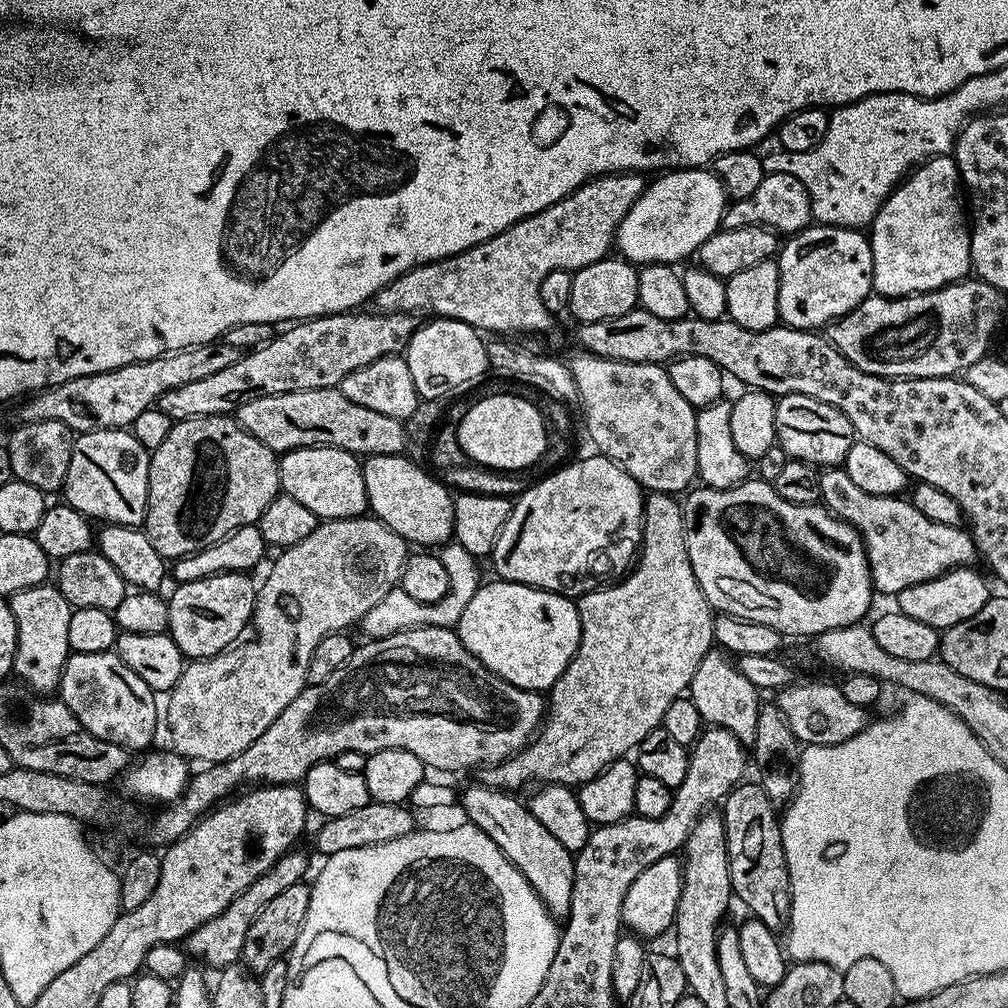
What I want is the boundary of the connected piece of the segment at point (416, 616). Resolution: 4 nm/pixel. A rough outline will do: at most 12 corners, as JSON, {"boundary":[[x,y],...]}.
{"boundary":[[443,545],[448,589],[427,604],[391,588],[362,627],[368,640],[428,624],[451,629],[482,583],[477,557]]}

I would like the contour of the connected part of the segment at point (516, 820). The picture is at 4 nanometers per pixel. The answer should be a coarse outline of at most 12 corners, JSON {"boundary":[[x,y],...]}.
{"boundary":[[473,782],[482,830],[553,918],[570,914],[576,862],[523,799]]}

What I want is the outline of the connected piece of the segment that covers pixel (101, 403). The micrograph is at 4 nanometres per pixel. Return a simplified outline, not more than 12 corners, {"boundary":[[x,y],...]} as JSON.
{"boundary":[[223,339],[25,399],[20,424],[127,429],[166,390],[238,362]]}

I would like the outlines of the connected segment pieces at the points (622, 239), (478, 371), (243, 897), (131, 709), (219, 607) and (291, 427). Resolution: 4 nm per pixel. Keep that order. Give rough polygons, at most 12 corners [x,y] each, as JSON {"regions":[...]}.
{"regions":[[[707,167],[657,175],[615,247],[629,264],[675,265],[724,223]],[[432,318],[406,349],[416,393],[440,400],[489,371],[488,345]],[[287,852],[210,922],[186,952],[214,970],[240,964],[254,918],[301,883],[308,860]],[[115,651],[72,652],[58,696],[90,734],[153,747],[157,693]],[[251,575],[173,587],[167,635],[189,661],[226,652],[256,611]],[[339,387],[250,398],[234,418],[277,454],[405,451],[401,421]]]}

